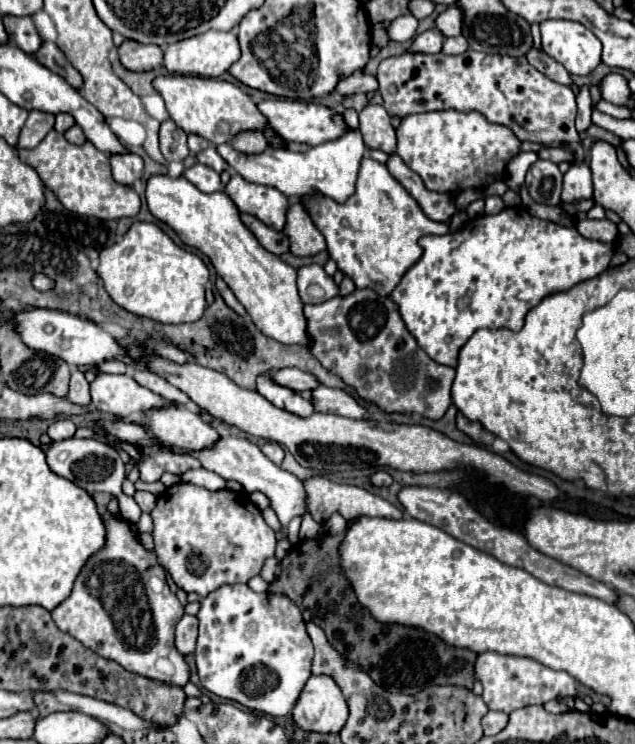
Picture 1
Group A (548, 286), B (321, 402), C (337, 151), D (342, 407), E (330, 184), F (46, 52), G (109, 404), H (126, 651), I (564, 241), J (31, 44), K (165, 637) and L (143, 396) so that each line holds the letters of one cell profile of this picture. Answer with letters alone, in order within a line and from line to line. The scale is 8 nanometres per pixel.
A I
B D
C E
F
G L
H K
J

